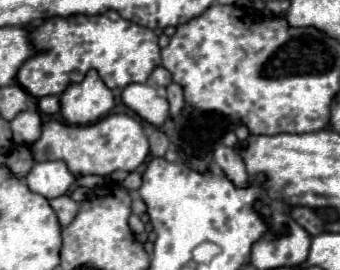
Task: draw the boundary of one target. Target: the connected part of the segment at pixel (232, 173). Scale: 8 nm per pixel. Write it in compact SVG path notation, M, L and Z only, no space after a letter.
M220 144L214 150L214 160L220 166L220 170L224 170L224 174L228 174L228 178L232 178L232 182L236 182L236 186L248 186L250 176L246 174L244 162L234 148Z

